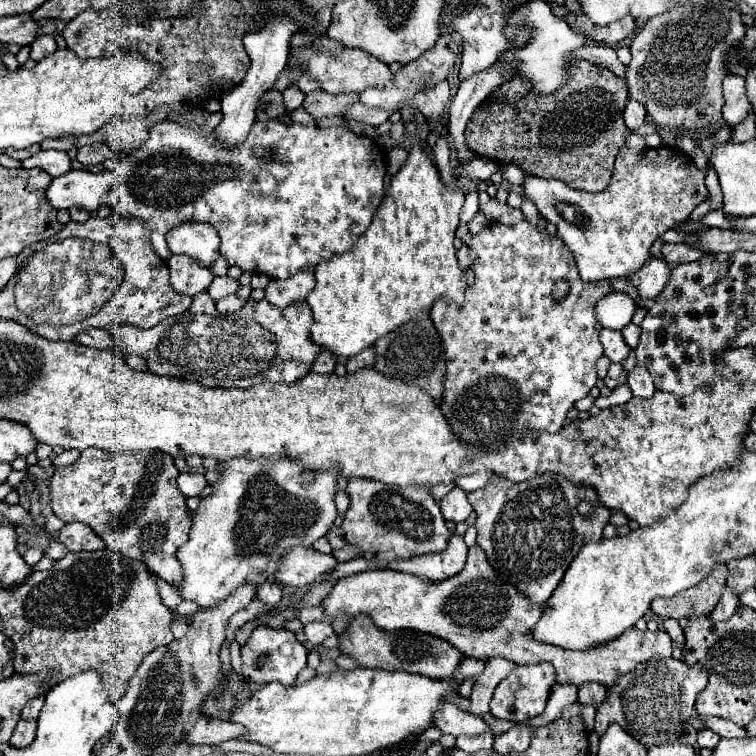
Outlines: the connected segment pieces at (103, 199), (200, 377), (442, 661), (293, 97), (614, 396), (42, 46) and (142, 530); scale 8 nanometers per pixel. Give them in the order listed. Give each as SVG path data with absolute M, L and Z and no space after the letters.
M162 121L150 129L150 139L144 147L130 153L114 171L102 171L98 175L90 171L68 171L52 179L44 197L52 209L70 209L76 205L96 211L100 205L110 205L118 215L142 219L150 229L152 249L162 259L172 255L164 239L168 229L184 221L210 223L220 237L222 255L228 265L238 265L246 273L288 279L300 269L314 269L320 261L350 251L370 225L384 197L384 175L384 151L372 139L344 127L320 129L302 123L256 121L240 147L222 149L216 145L212 131L206 133L198 125Z
M204 291L200 295L192 297L192 305L188 311L184 311L184 315L176 315L176 317L168 317L164 321L160 321L156 327L152 329L140 329L140 327L132 327L128 323L118 323L112 327L112 335L116 339L116 353L120 357L128 357L128 355L138 355L146 361L148 371L156 373L156 375L168 375L168 377L176 377L176 379L184 379L184 381L198 381L200 385L212 385L212 387L252 387L252 385L260 385L260 383L296 383L298 379L302 379L308 371L312 361L316 359L316 355L322 351L320 345L310 341L310 327L312 321L304 319L300 315L294 317L294 309L310 309L306 301L294 303L292 307L286 309L278 309L272 307L266 299L262 301L248 301L240 313L232 313L232 315L220 315L216 311L216 301Z
M356 615L350 619L348 629L342 635L338 635L338 649L342 655L356 659L358 665L362 665L362 667L378 667L384 671L404 669L410 673L428 675L432 679L450 679L462 657L460 651L456 647L452 647L448 641L426 635L426 633L380 631L378 627L374 627L374 623L368 615Z
M290 85L286 91L284 91L284 105L288 111L294 111L302 105L304 101L304 93L296 87L296 85Z
M624 383L624 385L612 389L612 393L610 393L608 397L598 397L598 399L596 399L596 405L598 405L600 409L604 409L604 407L614 407L614 405L624 405L624 403L628 403L630 399L632 399L632 391L630 391L630 387Z
M42 35L30 45L30 59L42 61L44 57L52 55L56 51L56 41L52 35Z
M86 449L80 453L78 461L70 467L62 467L54 471L52 477L52 509L58 519L64 523L80 521L94 529L98 537L104 539L106 547L114 553L120 553L128 559L138 559L146 563L146 567L162 577L170 585L180 585L182 571L180 561L176 559L176 551L182 543L186 543L192 513L186 505L186 497L176 487L176 477L180 471L174 467L174 459L160 451L138 451L138 453L110 453L100 449Z

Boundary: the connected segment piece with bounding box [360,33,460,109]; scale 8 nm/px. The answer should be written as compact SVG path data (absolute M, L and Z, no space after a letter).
M440 35L440 39L436 41L436 45L432 49L428 49L426 53L422 53L416 61L410 61L408 65L402 65L402 69L394 75L394 87L384 87L384 89L376 89L370 91L370 95L364 99L364 93L360 93L360 101L362 103L370 103L372 107L380 107L380 109L394 109L398 103L404 103L408 99L412 99L416 93L434 87L436 83L448 79L448 75L454 71L452 67L456 65L458 59L458 43L452 35Z

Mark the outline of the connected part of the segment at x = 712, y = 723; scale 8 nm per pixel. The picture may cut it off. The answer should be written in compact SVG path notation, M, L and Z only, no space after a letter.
M702 719L702 721L708 729L716 731L720 737L748 737L746 729L738 727L732 721L726 721L726 719Z

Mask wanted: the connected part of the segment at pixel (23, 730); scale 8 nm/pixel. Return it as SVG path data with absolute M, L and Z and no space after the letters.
M18 721L10 745L14 747L28 747L36 739L36 721Z

